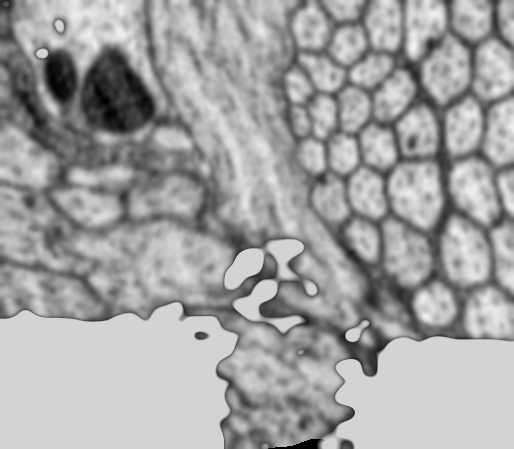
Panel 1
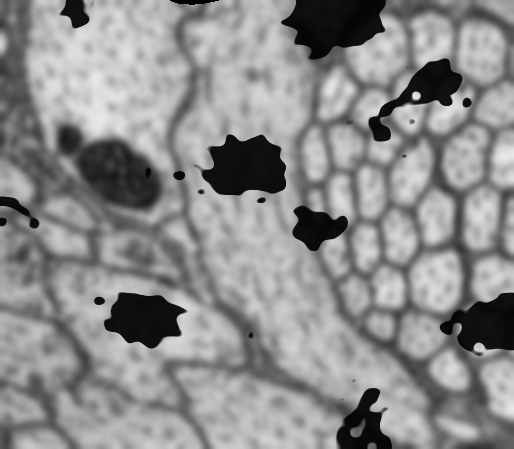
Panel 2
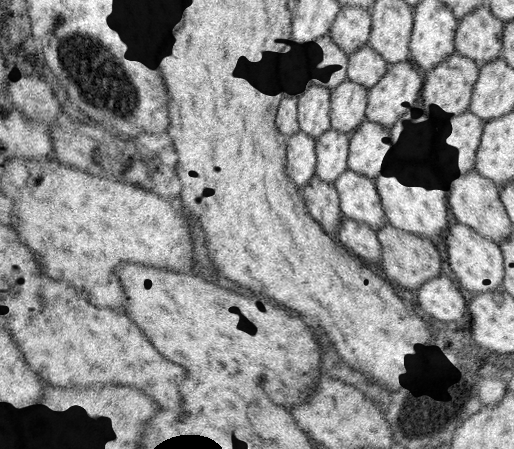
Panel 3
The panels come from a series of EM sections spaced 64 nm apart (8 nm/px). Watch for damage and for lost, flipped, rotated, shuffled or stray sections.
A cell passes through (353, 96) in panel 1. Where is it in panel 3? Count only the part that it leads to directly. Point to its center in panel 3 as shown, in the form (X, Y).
(349, 103)

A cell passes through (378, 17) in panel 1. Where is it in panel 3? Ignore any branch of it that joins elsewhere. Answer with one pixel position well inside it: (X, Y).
(392, 19)

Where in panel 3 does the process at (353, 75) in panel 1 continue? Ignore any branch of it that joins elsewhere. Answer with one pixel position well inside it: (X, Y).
(367, 68)

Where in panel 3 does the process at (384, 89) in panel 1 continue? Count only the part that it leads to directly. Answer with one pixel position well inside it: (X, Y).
(395, 95)

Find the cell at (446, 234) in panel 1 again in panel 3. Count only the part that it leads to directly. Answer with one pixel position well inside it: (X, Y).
(477, 264)

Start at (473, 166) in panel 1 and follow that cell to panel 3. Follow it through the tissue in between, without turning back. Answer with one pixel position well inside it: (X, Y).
(478, 202)

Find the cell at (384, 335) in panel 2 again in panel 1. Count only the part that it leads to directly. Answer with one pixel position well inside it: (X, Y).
(367, 241)

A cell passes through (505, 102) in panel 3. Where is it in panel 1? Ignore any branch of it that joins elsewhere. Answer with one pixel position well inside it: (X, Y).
(496, 79)

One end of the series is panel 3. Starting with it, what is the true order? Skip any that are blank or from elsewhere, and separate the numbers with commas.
3, 2, 1

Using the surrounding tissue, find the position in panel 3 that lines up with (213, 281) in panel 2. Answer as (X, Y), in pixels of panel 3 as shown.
(184, 184)

